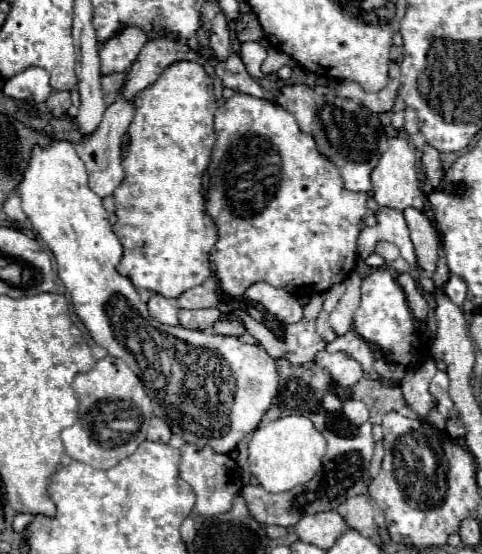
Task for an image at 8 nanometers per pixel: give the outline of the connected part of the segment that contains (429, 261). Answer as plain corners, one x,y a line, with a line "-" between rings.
405,209
403,215
407,219
407,227
415,247
417,265
427,273
433,273
439,259
439,241
433,223
417,209

